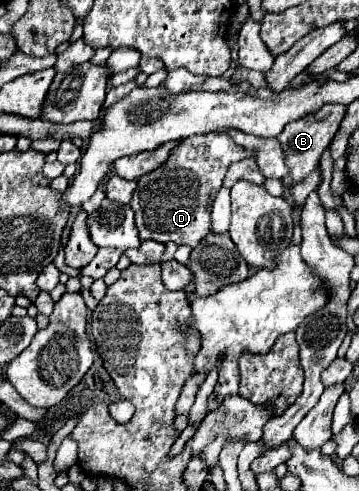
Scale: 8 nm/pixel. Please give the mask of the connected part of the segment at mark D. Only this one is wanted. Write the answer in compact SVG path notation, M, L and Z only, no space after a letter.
M206 133L184 139L162 169L156 169L136 181L138 191L134 193L130 207L136 213L136 229L142 241L174 241L178 245L196 247L200 239L212 231L210 205L222 187L226 169L230 163L246 157L252 157L252 153L238 147L228 133Z

